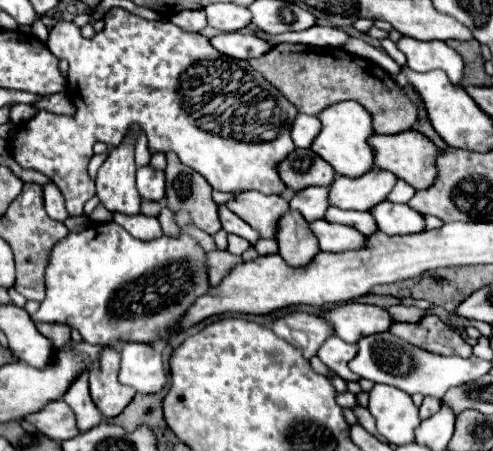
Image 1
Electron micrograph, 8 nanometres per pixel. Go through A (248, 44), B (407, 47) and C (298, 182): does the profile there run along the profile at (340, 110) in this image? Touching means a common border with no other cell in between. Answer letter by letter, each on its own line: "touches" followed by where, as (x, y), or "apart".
A: apart
B: apart
C: touches (324, 160)

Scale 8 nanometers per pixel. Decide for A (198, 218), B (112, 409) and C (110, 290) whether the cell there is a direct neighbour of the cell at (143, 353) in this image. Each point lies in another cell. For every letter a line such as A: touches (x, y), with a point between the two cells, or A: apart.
A: apart
B: touches (119, 371)
C: touches (141, 341)

